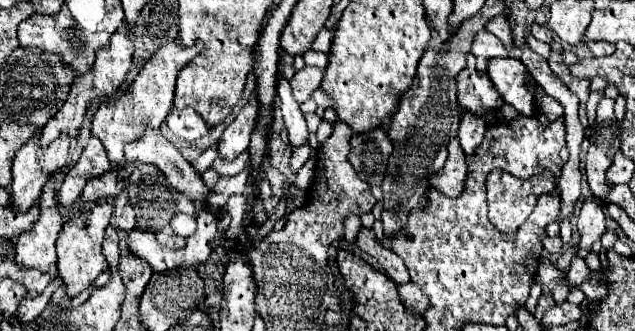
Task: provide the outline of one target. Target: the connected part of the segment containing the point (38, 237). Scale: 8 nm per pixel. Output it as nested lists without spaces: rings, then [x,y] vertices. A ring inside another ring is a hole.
[[[52,183],[44,185],[38,199],[38,221],[30,231],[24,231],[16,237],[16,263],[20,267],[38,269],[50,273],[56,265],[54,243],[62,229],[62,215],[56,203],[56,187]]]

